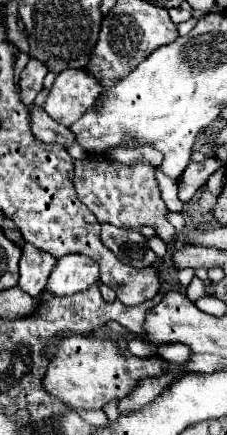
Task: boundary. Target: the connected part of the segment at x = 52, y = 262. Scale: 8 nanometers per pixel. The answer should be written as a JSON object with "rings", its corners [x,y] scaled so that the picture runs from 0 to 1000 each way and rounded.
{"rings":[[[141,561],[97,566],[97,593],[88,593],[88,648],[79,657],[115,667],[132,680],[176,680],[176,671],[203,662],[211,634],[229,616],[247,611],[247,593],[229,584],[203,584],[194,575],[167,575]]]}

